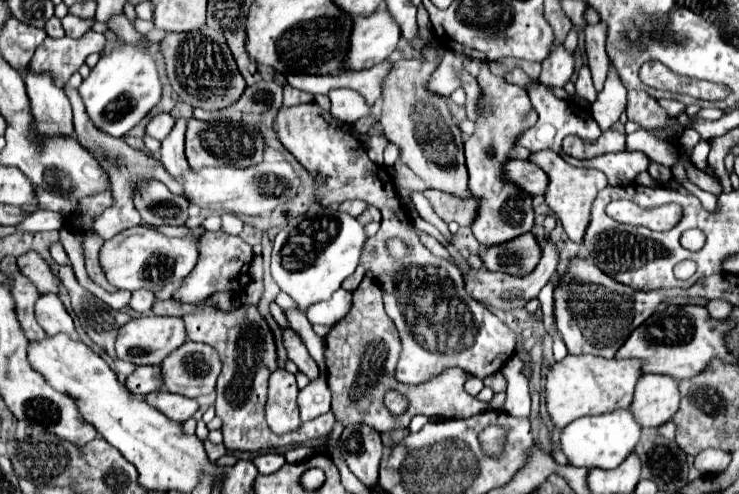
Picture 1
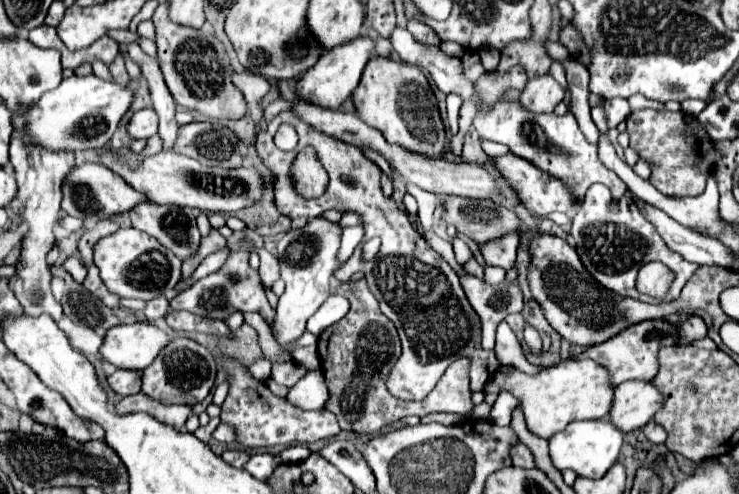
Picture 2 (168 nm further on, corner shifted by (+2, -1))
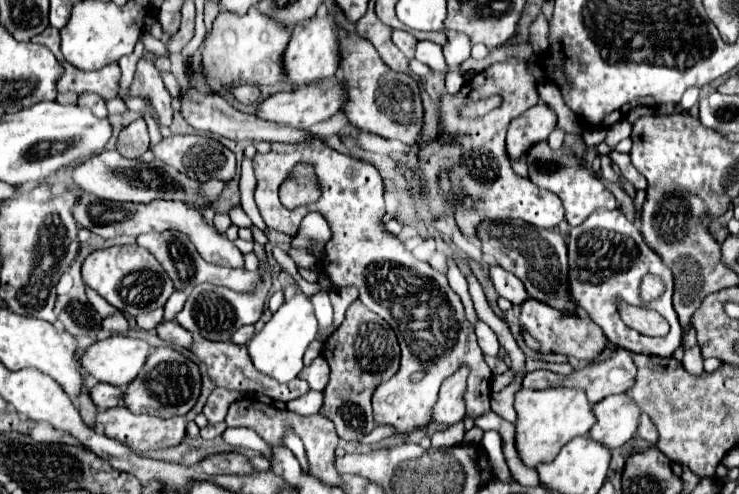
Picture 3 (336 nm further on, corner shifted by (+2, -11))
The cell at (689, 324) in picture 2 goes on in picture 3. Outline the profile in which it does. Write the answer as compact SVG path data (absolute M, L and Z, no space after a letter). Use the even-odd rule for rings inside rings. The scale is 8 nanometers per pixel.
M698 346L686 348L686 354L684 354L684 358L682 358L682 366L684 366L692 376L698 376L698 374L704 372L704 370L702 370L702 362L704 362L704 358L702 358Z

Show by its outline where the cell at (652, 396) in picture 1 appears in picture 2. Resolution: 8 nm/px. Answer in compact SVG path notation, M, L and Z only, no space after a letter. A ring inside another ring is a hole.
M628 380L614 388L610 420L624 432L644 428L662 408L662 392L644 380Z

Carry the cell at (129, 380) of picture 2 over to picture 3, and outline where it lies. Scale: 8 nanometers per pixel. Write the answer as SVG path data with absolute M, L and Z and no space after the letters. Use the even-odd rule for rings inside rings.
M96 384L94 388L90 388L90 398L98 406L98 410L108 410L122 402L122 388L110 384Z

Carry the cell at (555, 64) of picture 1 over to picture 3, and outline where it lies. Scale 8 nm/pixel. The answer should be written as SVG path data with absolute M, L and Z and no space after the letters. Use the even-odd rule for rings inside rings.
M544 102L532 106L522 116L514 118L506 136L506 150L510 160L522 160L530 144L538 140L548 140L550 132L556 128L556 114Z

